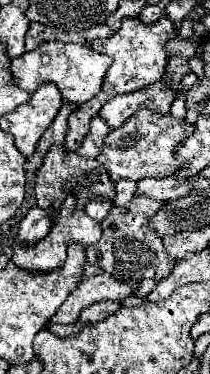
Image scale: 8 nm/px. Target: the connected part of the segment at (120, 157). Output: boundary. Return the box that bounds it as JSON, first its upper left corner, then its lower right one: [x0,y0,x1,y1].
[97,109,193,181]

